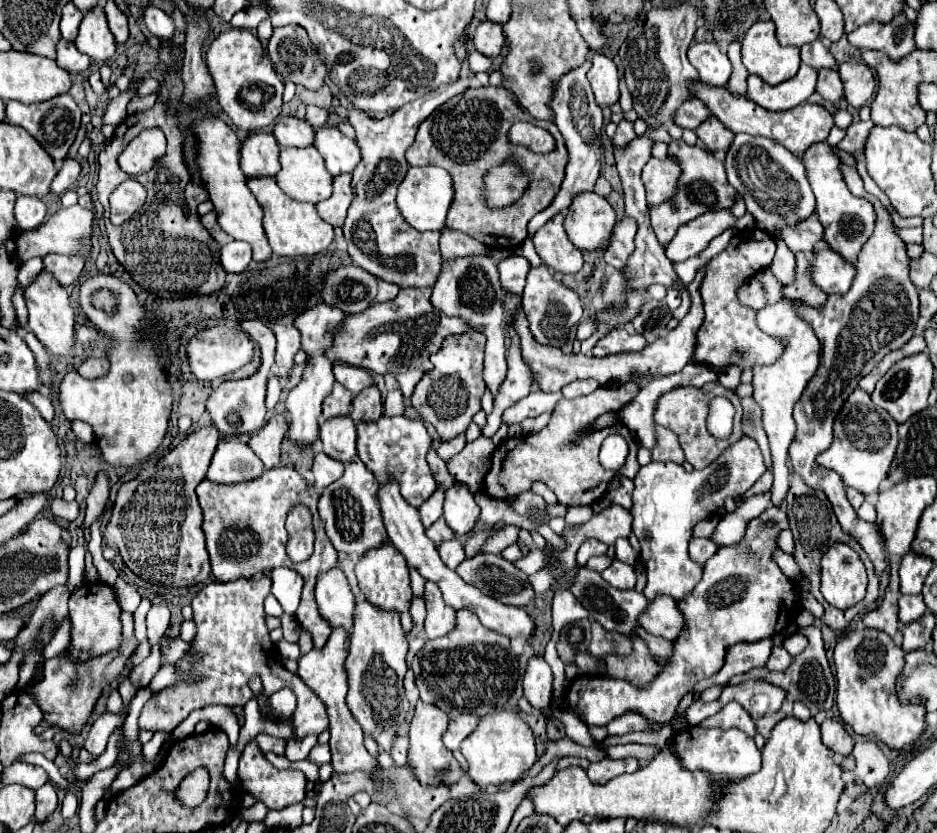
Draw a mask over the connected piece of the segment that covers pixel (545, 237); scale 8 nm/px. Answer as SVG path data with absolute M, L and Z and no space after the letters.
M562 212L550 218L542 228L538 228L532 242L548 268L562 274L576 274L582 268L582 252L568 240L564 218Z

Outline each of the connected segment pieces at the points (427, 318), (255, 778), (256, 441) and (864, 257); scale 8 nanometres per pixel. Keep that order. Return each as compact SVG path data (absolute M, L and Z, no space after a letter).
M431 287L406 288L394 300L380 302L368 310L348 316L342 322L342 330L336 334L328 358L332 362L344 362L350 366L366 368L376 374L392 374L400 382L404 400L410 402L412 390L426 374L426 360L436 352L444 338L452 334L466 334L476 330L462 318L448 318L430 304Z
M256 740L250 742L240 756L240 778L242 778L242 786L246 788L246 792L254 794L270 810L282 810L290 804L304 800L304 796L306 796L306 776L300 770L278 770L278 768L274 768L262 756L262 750L258 748Z
M276 414L264 424L264 428L260 428L250 436L248 446L256 452L256 456L264 462L266 468L280 464L280 442L286 430L288 430L286 418Z
M844 162L840 164L840 172L848 190L854 196L866 198L874 204L876 210L876 230L872 238L866 242L860 258L856 262L856 276L846 296L828 296L822 308L812 308L806 302L794 302L796 314L812 326L816 332L822 352L820 352L820 366L814 378L808 382L806 390L802 392L800 400L794 406L794 420L796 420L796 436L790 444L788 456L792 470L810 486L812 490L820 490L830 500L834 514L842 526L842 530L852 536L872 560L876 574L888 570L886 552L882 546L882 538L878 532L872 532L872 524L864 522L856 516L854 508L846 498L844 484L840 476L816 466L816 454L826 450L832 444L832 426L836 418L836 410L840 410L842 402L858 388L860 378L864 378L888 352L904 346L914 336L914 326L918 320L918 290L912 286L908 278L908 254L904 250L904 242L892 234L892 220L890 214L884 210L880 200L864 190L862 178L858 172Z

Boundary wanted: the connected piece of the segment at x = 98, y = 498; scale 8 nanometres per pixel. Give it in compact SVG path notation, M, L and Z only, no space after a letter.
M100 474L96 484L94 484L94 488L90 490L90 494L86 498L86 518L84 518L84 538L86 538L86 544L90 542L90 526L96 520L100 520L106 502L108 502L108 478L104 474Z

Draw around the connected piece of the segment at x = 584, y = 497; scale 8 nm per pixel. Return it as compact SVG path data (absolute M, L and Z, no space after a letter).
M628 380L624 386L600 386L596 388L592 394L586 396L578 396L574 400L560 400L554 408L554 414L550 418L550 422L546 424L546 428L538 434L524 434L518 438L508 438L506 442L502 442L494 454L492 454L492 468L486 474L484 480L484 488L492 498L516 498L518 494L530 490L534 480L542 480L558 498L560 504L564 506L580 506L580 504L594 504L604 492L608 482L614 478L614 470L606 470L600 466L598 462L598 452L600 452L600 444L604 442L606 436L618 432L624 434L626 442L628 442L628 458L624 462L624 466L618 470L618 474L626 476L626 478L634 478L636 472L640 470L638 462L636 462L636 452L638 452L638 444L632 438L632 434L628 434L628 428L624 426L614 426L614 428L604 428L600 432L588 434L586 438L582 438L578 442L578 446L568 446L574 440L574 434L582 428L586 428L590 422L594 422L600 414L604 412L616 412L620 410L620 406L624 406L626 402L630 402L636 394L638 394L638 386L634 380Z

